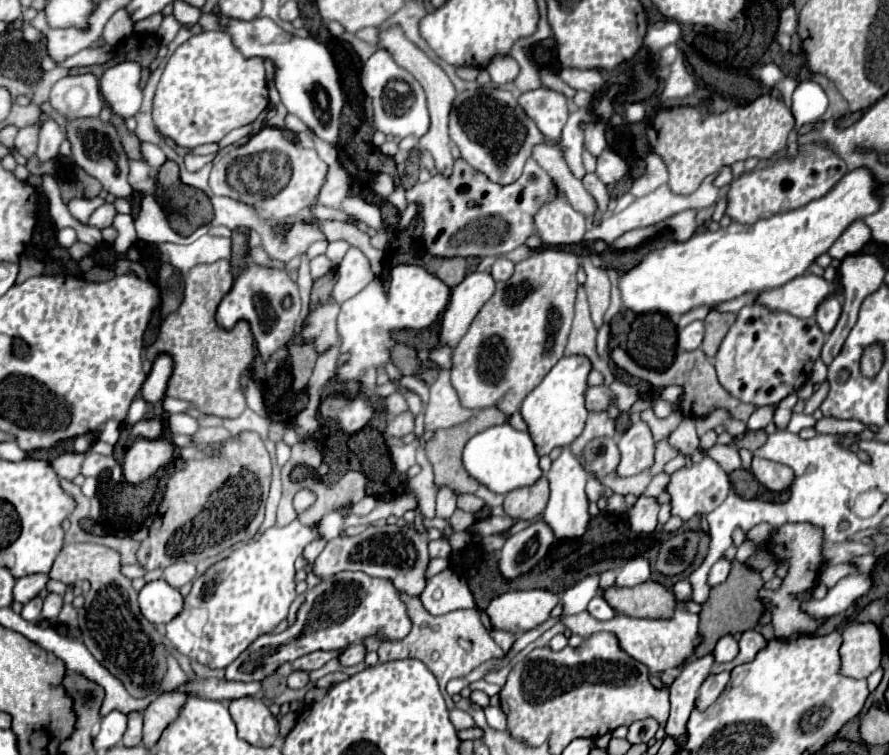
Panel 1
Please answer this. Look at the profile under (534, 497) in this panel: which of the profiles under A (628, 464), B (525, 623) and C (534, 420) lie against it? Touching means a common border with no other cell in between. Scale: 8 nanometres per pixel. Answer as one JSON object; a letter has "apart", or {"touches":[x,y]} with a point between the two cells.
{"A":"apart","B":"apart","C":"apart"}

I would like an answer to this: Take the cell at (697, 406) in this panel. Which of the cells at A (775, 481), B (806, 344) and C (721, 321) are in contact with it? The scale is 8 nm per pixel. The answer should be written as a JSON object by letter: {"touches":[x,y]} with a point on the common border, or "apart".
{"A":"apart","B":{"touches":[728,390]},"C":{"touches":[706,354]}}

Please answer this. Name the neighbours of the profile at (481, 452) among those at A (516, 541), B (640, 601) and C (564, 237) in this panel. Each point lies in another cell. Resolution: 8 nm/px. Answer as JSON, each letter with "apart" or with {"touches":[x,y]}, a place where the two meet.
{"A":"apart","B":"apart","C":"apart"}

